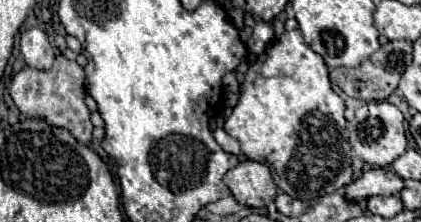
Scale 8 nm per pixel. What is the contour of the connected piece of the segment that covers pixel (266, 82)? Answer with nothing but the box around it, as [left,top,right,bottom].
[223,32,353,202]

